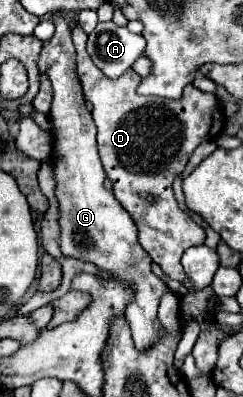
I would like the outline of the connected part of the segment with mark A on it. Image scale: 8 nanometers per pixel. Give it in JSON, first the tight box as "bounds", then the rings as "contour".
{"bounds":[87,22,143,78],"contour":[[[99,22],[89,34],[87,52],[107,78],[119,78],[143,54],[143,36],[113,22]]]}

